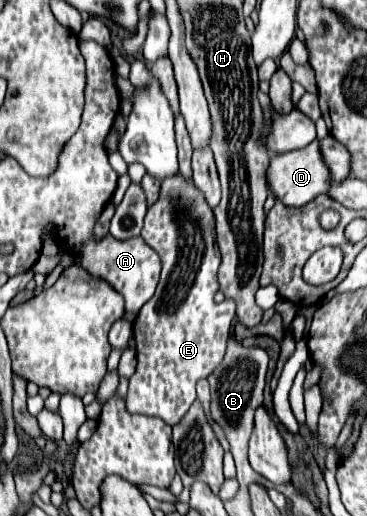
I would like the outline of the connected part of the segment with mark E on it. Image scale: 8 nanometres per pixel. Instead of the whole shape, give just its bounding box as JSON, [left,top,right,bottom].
[127,173,235,425]

